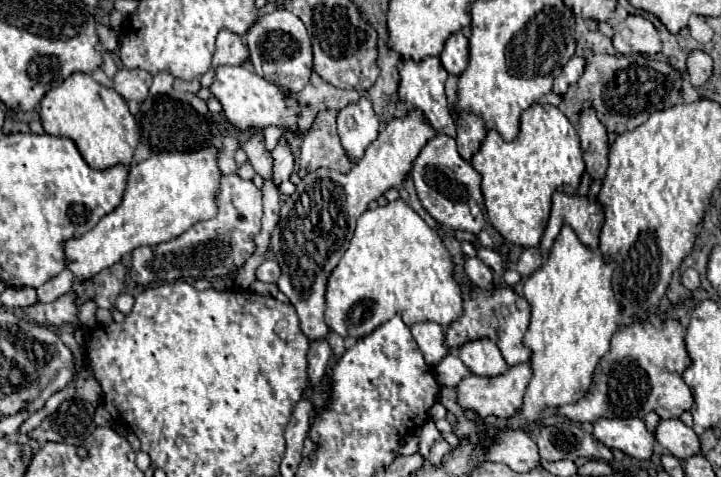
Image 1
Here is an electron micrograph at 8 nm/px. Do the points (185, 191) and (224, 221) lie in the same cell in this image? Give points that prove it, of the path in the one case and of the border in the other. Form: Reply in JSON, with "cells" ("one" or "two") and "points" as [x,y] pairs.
{"cells":"two","points":[[178,236],[186,232],[194,223],[213,218],[214,215],[217,215],[218,208],[214,203],[214,199],[216,198],[218,183],[222,175]]}

